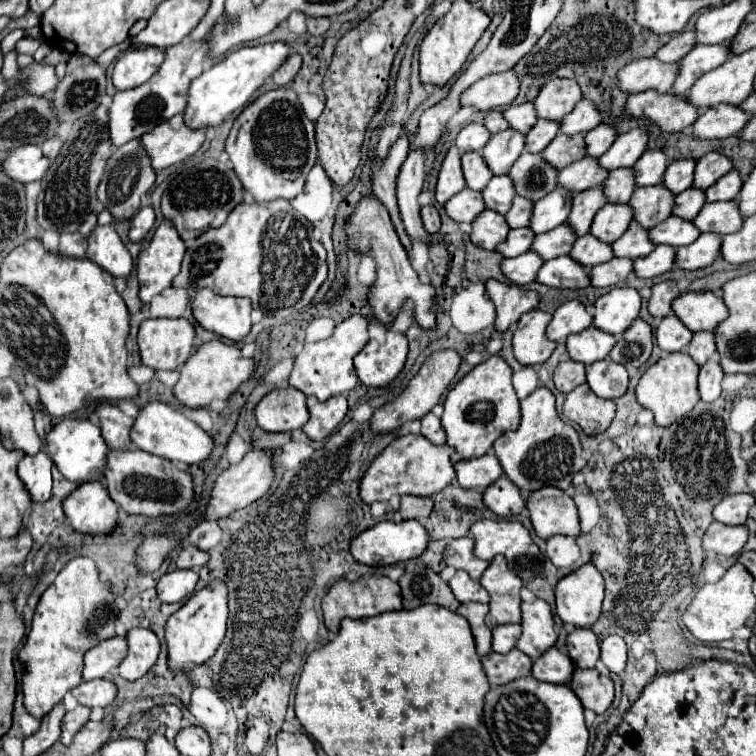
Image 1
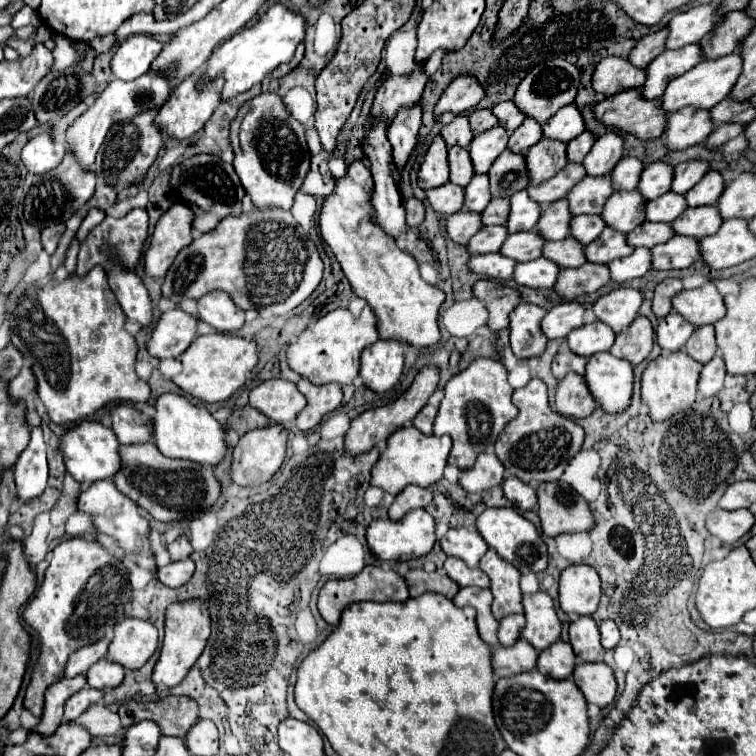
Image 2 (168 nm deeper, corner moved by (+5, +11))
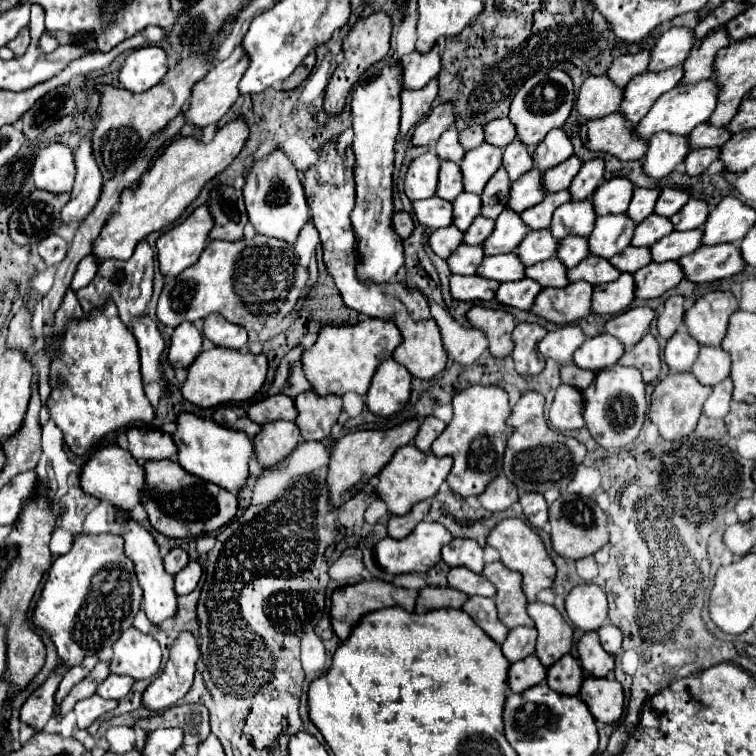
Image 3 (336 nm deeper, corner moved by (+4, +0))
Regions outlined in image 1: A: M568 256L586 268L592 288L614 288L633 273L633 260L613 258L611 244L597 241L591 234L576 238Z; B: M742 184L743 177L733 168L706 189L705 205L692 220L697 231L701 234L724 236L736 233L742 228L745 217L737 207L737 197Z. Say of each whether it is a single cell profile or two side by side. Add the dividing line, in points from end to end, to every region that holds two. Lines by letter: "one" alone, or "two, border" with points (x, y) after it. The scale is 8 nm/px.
A: two, border (613, 258), (599, 264), (586, 269)
B: two, border (736, 200), (720, 201), (705, 202)

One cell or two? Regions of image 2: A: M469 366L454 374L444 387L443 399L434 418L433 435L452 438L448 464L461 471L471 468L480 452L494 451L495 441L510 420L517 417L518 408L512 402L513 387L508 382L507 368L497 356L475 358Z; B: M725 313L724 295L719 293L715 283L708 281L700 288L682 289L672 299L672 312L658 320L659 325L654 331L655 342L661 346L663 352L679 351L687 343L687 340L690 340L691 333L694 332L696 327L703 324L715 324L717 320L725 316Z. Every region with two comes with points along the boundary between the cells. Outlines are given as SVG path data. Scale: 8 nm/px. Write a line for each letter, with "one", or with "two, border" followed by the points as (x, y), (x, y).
A: one
B: two, border (672, 311), (675, 310), (696, 326)

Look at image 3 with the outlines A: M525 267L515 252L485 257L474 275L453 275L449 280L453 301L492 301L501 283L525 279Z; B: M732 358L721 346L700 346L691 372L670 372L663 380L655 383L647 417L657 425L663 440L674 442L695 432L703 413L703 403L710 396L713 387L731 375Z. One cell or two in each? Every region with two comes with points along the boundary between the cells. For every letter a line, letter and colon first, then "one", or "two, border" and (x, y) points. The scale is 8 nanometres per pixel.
A: two, border (474, 274), (487, 278), (500, 283)
B: two, border (691, 371), (700, 382), (712, 387)

